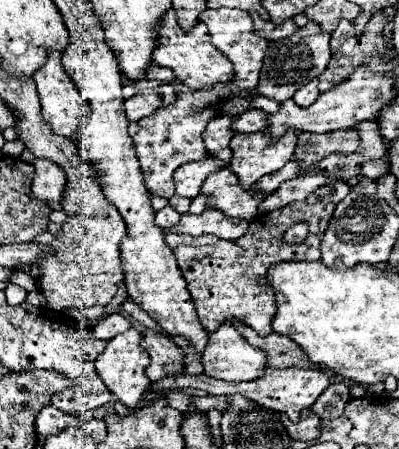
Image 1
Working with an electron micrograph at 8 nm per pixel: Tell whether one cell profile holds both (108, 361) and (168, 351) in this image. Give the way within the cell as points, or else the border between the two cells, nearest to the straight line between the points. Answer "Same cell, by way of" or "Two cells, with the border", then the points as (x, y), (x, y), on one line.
Two cells, with the border (142, 330), (144, 338), (141, 344), (150, 356), (150, 364), (146, 369), (146, 375), (152, 383)

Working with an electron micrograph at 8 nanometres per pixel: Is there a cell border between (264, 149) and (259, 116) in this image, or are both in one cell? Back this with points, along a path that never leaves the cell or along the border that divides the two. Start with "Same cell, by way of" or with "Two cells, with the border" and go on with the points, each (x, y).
Two cells, with the border (234, 133), (250, 134), (255, 132), (266, 131)

